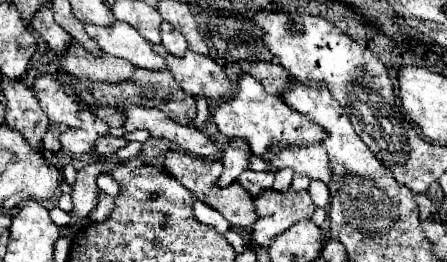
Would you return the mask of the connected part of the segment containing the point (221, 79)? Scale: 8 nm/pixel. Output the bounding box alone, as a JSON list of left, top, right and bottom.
[156,44,236,100]

